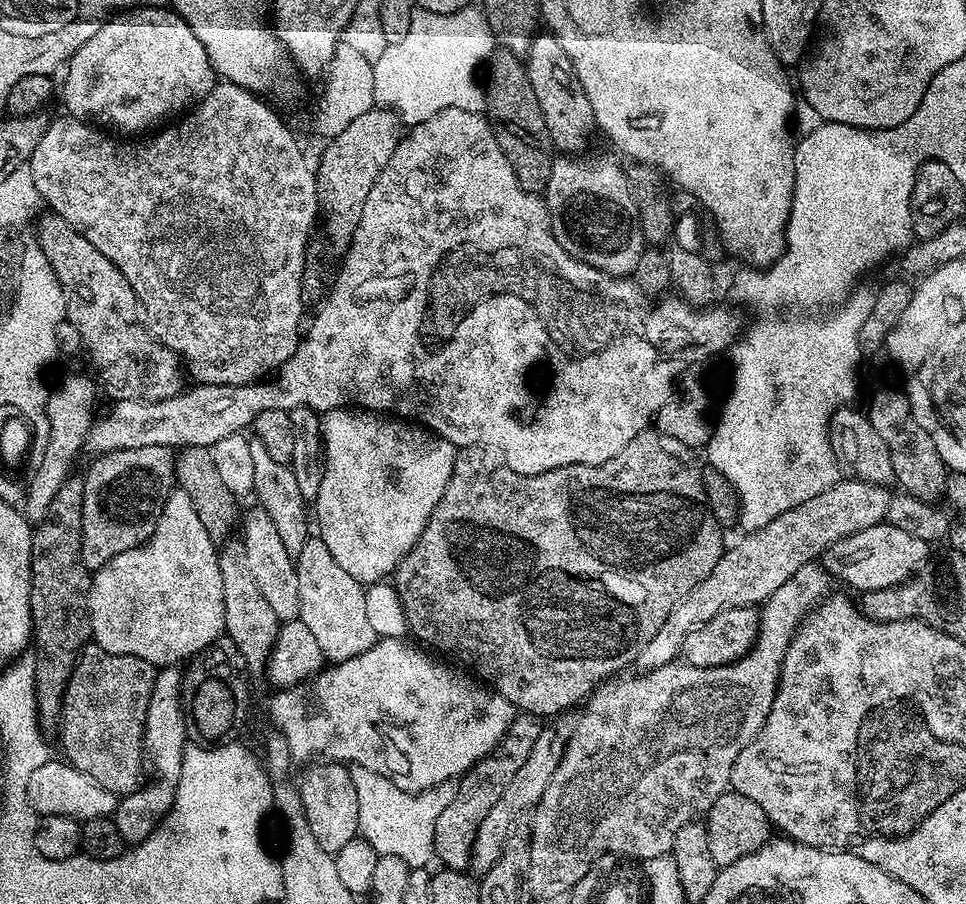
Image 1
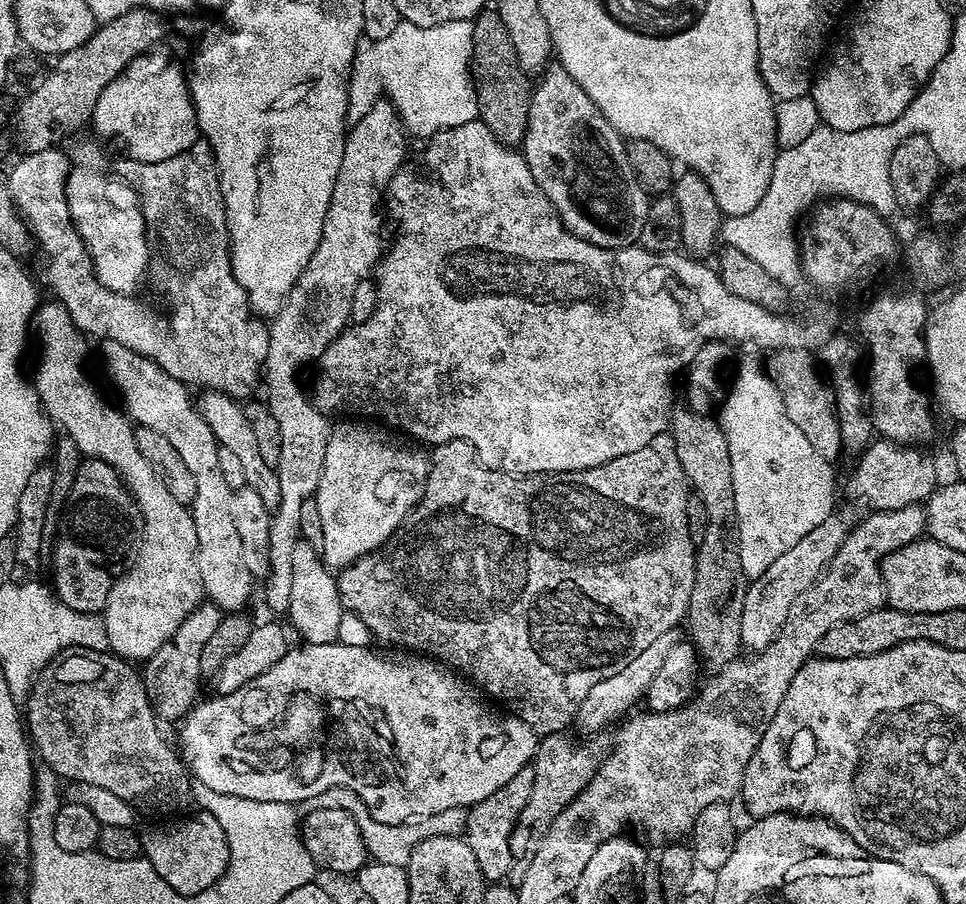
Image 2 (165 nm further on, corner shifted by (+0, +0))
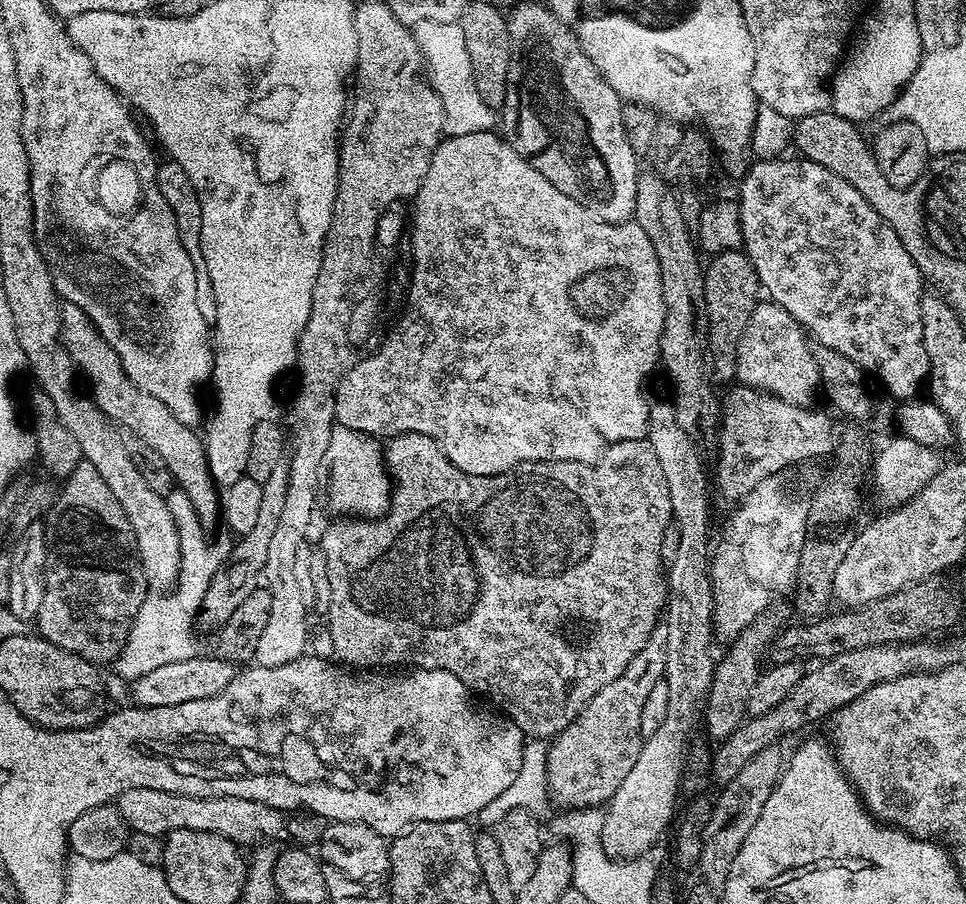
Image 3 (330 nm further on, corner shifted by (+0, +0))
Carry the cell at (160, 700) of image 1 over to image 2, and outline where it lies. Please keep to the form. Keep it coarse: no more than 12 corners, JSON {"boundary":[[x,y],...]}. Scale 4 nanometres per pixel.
{"boundary":[[202,602],[143,665],[161,721],[197,703],[221,615]]}

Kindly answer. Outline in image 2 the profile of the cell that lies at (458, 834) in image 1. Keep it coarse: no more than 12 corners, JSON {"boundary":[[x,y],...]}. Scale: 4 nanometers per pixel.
{"boundary":[[534,770],[467,809],[462,836],[485,881],[511,873],[510,834]]}

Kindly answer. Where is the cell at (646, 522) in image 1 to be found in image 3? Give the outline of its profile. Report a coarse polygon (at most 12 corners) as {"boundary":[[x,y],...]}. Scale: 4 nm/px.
{"boundary":[[647,439],[466,474],[318,548],[335,659],[558,735],[653,639]]}

